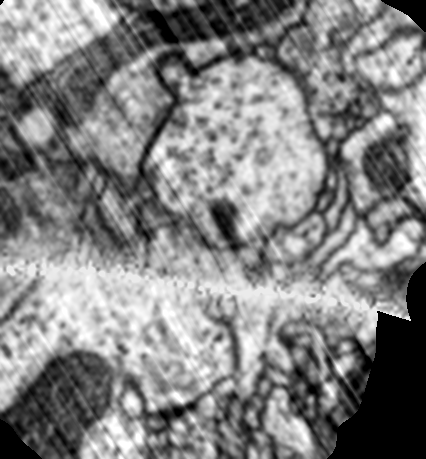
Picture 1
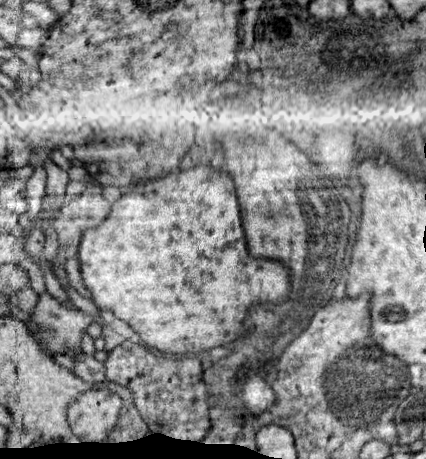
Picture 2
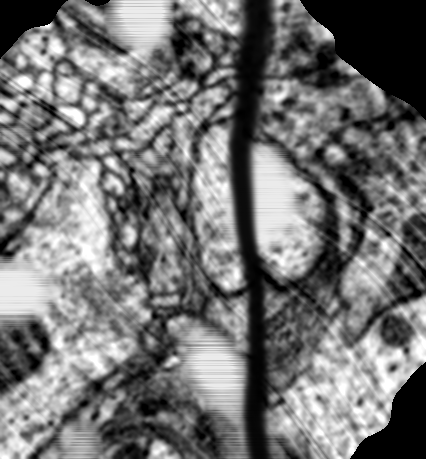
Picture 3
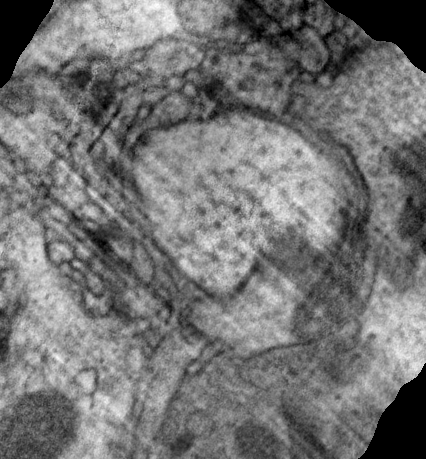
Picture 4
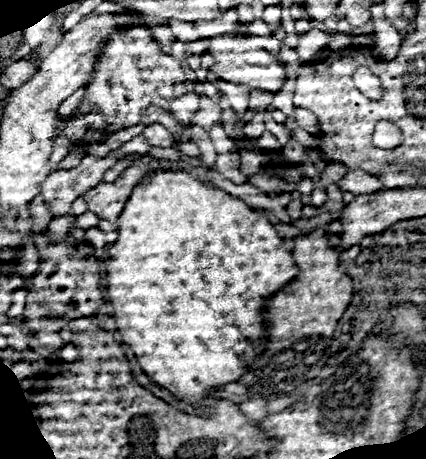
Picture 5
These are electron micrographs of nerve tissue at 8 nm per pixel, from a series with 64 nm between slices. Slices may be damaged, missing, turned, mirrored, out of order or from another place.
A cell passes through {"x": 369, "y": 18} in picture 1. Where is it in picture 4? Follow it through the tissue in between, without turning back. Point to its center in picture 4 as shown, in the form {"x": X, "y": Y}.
{"x": 292, "y": 19}

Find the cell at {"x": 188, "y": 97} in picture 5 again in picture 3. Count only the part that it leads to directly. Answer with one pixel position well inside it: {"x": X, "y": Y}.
{"x": 134, "y": 108}

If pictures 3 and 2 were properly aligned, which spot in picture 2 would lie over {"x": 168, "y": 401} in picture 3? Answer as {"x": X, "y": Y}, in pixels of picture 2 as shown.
{"x": 285, "y": 36}

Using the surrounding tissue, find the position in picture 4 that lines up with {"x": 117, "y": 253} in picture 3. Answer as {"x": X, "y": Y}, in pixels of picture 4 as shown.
{"x": 90, "y": 302}

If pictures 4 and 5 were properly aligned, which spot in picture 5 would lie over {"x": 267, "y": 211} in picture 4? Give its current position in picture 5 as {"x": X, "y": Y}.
{"x": 202, "y": 306}

